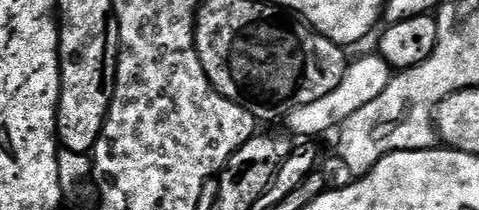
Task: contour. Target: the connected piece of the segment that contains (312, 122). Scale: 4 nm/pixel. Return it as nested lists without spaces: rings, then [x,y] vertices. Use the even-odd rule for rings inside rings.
[[[378,53],[364,55],[357,63],[356,60],[349,62],[346,77],[342,77],[340,84],[331,93],[326,93],[326,97],[320,98],[319,101],[310,101],[310,105],[298,105],[298,109],[288,112],[287,130],[293,136],[304,135],[300,137],[316,137],[312,135],[324,135],[327,131],[335,132],[348,122],[350,116],[356,115],[358,109],[362,109],[362,105],[374,103],[382,93],[382,89],[386,89],[386,85],[392,80],[393,74],[393,68],[389,67]]]

